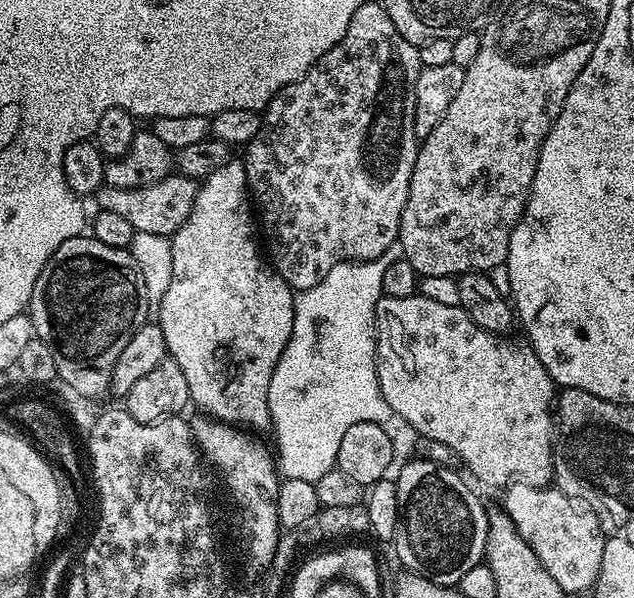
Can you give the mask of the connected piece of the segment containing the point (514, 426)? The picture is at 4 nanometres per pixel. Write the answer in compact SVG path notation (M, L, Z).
M380 297L375 304L375 366L377 367L377 379L381 387L381 395L385 395L385 403L389 403L392 414L396 418L408 421L417 432L447 449L452 449L461 460L467 464L467 469L479 481L487 485L506 486L508 483L520 481L540 487L552 484L555 476L555 458L553 456L553 402L557 397L557 386L552 381L549 371L541 363L541 359L531 350L530 345L515 341L506 341L503 335L496 335L477 327L473 319L457 303L451 305L447 301L438 301L435 297L406 297L405 299L393 299L392 297Z

